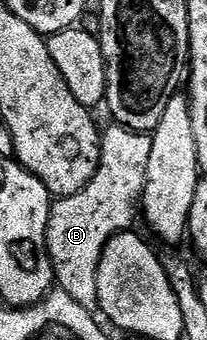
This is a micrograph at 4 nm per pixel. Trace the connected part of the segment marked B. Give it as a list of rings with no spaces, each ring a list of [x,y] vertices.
[[[111,124],[100,137],[99,168],[85,188],[75,195],[60,197],[51,206],[46,226],[47,255],[54,267],[58,289],[94,313],[99,306],[97,276],[104,246],[119,232],[134,225],[144,186],[147,184],[152,140],[148,133]]]

